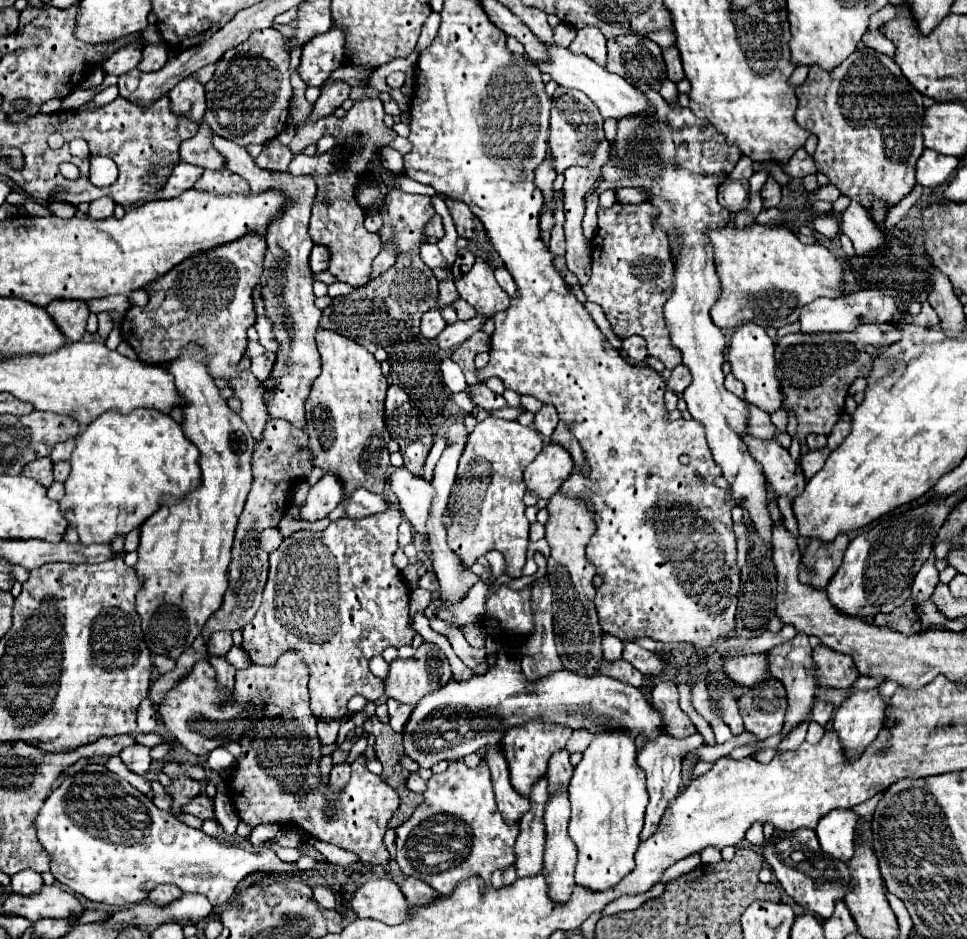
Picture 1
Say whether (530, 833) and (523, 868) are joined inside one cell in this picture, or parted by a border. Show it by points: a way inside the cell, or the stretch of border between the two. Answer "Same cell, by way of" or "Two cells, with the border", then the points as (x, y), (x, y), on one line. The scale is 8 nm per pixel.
Same cell, by way of (533, 862)

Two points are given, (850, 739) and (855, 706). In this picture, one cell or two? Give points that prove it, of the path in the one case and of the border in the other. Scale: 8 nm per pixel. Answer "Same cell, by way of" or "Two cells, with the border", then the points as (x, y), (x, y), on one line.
Same cell, by way of (851, 738)

